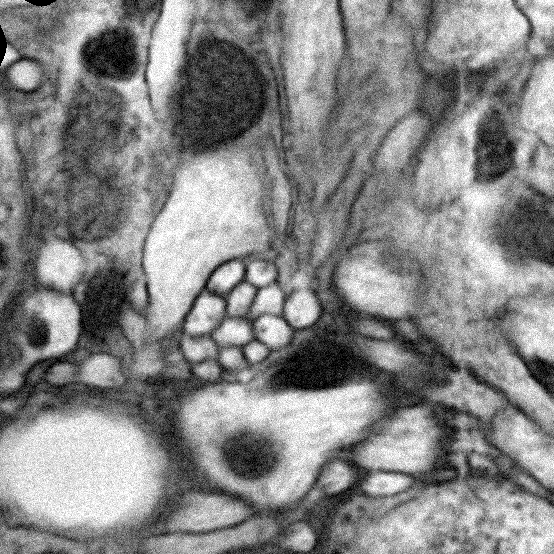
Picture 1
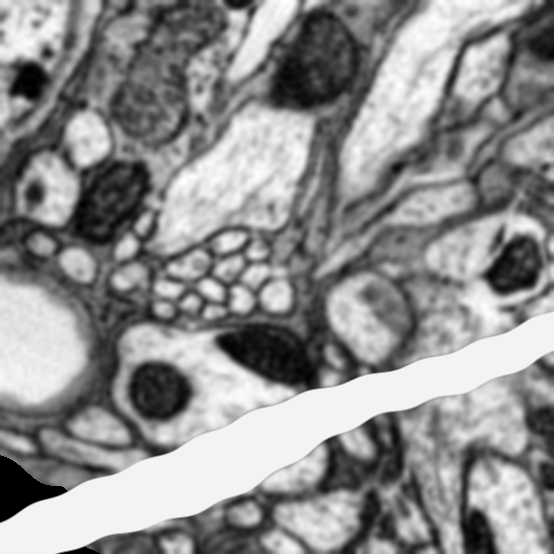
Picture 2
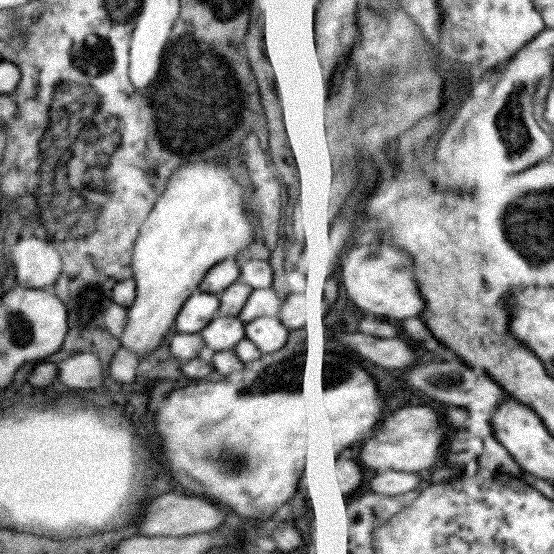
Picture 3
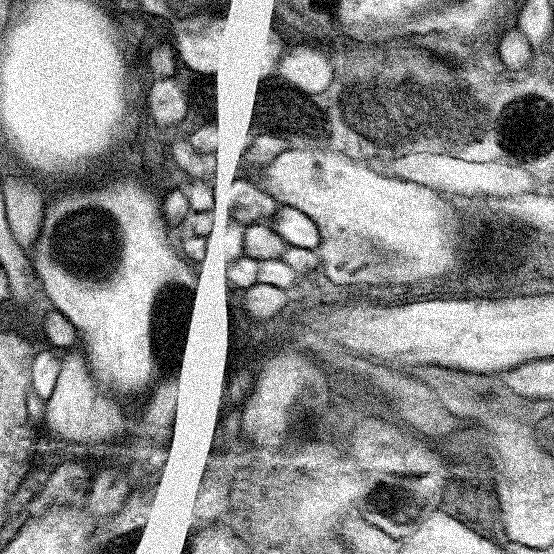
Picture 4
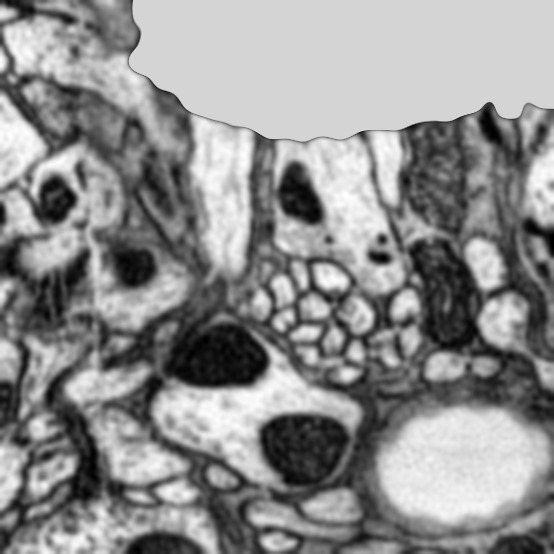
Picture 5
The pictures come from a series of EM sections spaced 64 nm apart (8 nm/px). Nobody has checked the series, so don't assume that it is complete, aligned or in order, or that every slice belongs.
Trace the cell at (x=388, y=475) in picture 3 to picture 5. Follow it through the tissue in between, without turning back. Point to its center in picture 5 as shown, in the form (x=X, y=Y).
(x=180, y=491)

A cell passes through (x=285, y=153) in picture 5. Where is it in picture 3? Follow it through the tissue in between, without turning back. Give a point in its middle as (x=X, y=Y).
(x=203, y=221)

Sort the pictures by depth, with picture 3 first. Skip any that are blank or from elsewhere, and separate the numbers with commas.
3, 1, 2, 4, 5

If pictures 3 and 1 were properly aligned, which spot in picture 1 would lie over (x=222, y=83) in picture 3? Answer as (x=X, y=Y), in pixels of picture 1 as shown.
(x=241, y=82)

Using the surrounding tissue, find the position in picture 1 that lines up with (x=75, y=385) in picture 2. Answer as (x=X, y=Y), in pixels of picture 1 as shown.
(x=169, y=483)

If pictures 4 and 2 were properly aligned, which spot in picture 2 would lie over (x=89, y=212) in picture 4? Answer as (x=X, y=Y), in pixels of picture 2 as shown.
(x=137, y=375)

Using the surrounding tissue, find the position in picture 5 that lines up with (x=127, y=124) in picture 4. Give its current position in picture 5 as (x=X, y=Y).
(x=427, y=403)

